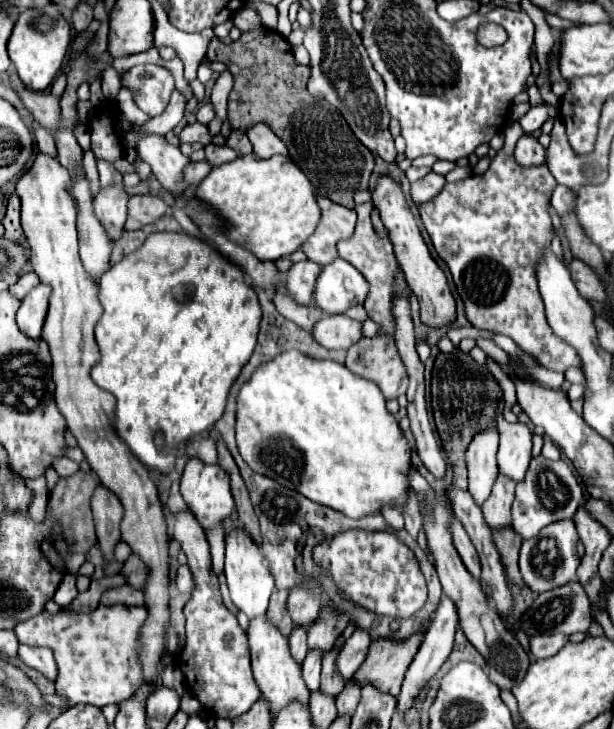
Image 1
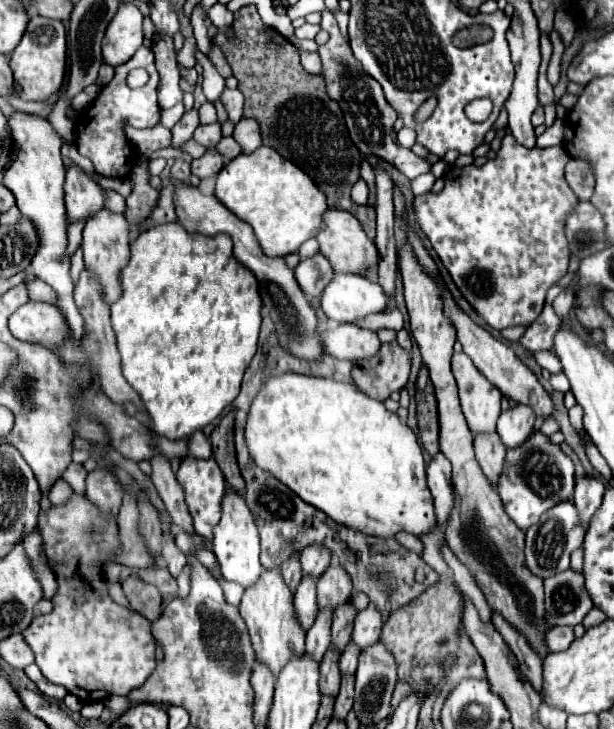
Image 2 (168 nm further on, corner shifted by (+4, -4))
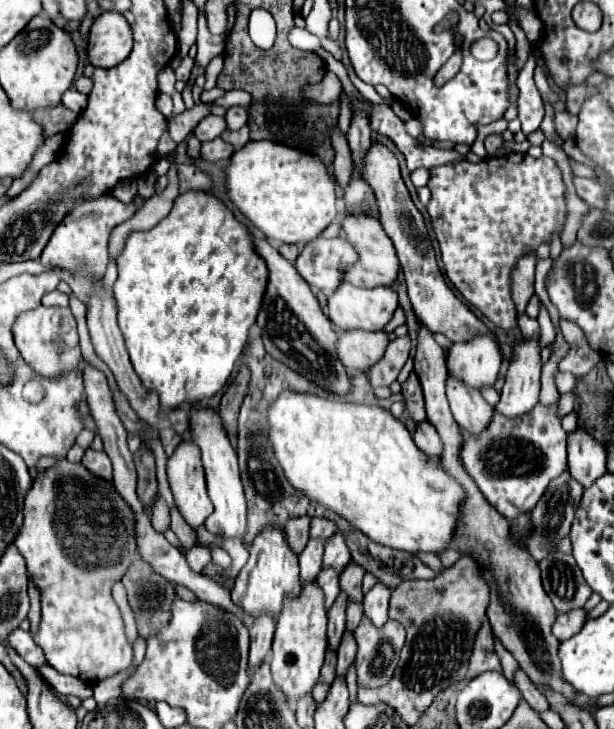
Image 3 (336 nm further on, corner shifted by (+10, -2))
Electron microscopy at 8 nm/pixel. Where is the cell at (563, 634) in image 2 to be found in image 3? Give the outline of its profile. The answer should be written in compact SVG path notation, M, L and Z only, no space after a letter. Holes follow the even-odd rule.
M578 608L578 610L568 610L564 614L558 614L556 618L556 624L552 628L554 636L558 640L568 640L572 638L574 634L578 634L586 622L586 610L584 608Z

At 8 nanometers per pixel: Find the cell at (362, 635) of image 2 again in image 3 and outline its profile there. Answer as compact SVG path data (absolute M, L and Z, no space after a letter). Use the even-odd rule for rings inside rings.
M378 582L370 588L370 592L364 596L364 614L376 624L382 626L388 620L388 600L392 596L392 590Z

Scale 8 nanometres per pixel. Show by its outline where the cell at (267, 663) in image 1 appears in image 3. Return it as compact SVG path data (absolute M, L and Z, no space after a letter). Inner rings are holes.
M264 526L262 532L250 544L250 560L236 576L232 598L238 606L250 612L252 618L262 614L272 614L278 618L278 608L282 608L282 598L286 592L296 594L300 590L300 568L298 556L290 548L282 526Z

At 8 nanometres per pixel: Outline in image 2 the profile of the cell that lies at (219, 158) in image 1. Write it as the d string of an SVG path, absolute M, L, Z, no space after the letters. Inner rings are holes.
M222 138L218 144L216 144L216 150L220 156L224 156L226 162L230 162L232 158L236 158L240 154L240 146L236 144L234 138Z

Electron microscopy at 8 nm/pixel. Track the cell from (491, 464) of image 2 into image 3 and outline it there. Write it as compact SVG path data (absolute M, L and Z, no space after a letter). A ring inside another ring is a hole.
M448 374L446 396L450 402L450 410L454 414L454 420L460 424L460 428L474 434L480 434L486 428L494 408L482 398L478 390L462 384L462 380Z

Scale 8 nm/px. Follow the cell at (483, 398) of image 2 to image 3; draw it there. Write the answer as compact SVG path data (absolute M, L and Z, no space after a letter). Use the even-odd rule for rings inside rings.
M476 334L462 344L452 344L448 352L450 372L476 390L496 382L500 362L498 342L488 334Z

